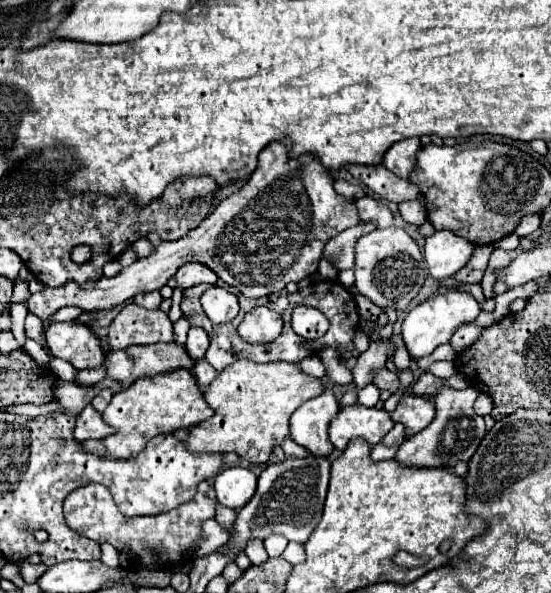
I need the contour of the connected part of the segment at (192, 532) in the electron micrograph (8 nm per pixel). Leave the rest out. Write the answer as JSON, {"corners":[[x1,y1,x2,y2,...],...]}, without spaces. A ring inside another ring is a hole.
{"corners":[[91,482,83,488,73,490,65,498,65,520,71,530,75,530,81,536,87,536,99,544,109,542,115,550,121,554,129,554,131,558,143,558,143,562,137,560,137,566,145,568,163,568,165,560,177,560,185,558,193,552,193,548,203,540,203,522,209,518,215,518,215,490,203,482,199,484,197,496,165,514,157,516,137,516,137,518,125,518,109,494,109,488,97,482]]}

